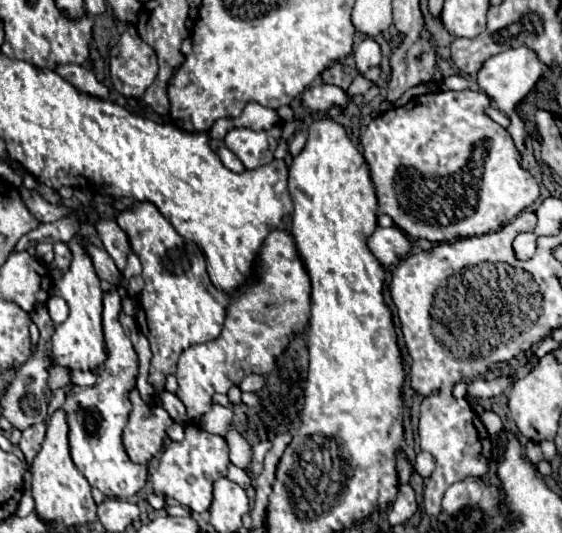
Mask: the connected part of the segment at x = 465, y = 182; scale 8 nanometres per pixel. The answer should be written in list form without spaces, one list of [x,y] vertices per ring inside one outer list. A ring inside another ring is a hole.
[[[436,91],[410,99],[404,107],[380,113],[364,131],[360,143],[370,165],[380,209],[412,239],[444,243],[498,231],[514,215],[538,199],[534,177],[520,167],[520,153],[510,133],[484,115],[490,99],[478,91]]]

